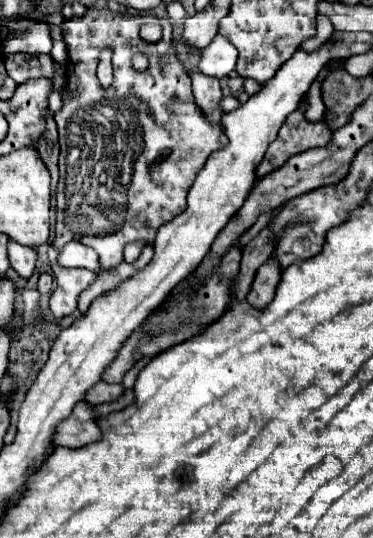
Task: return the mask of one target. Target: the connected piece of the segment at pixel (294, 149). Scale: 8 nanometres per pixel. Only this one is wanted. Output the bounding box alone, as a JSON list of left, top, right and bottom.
[258,110,330,178]

